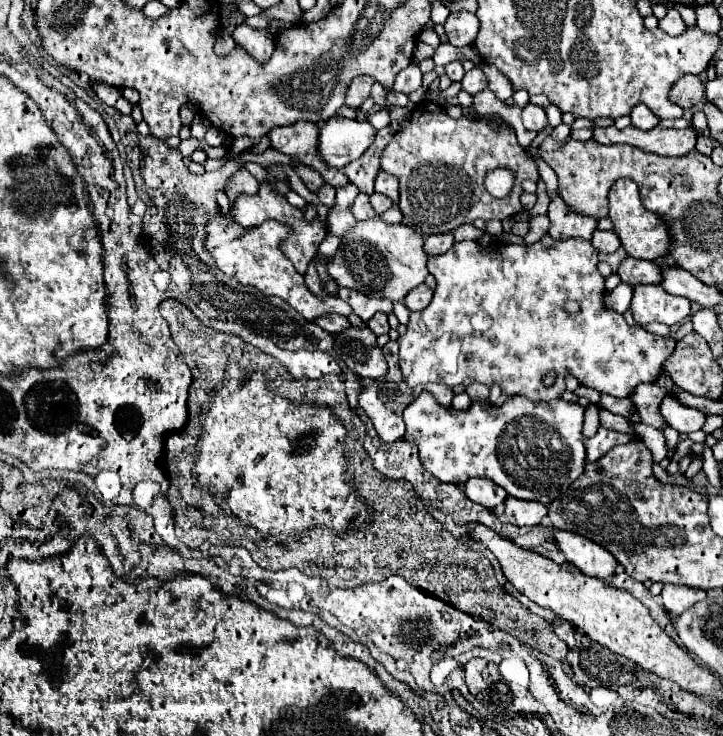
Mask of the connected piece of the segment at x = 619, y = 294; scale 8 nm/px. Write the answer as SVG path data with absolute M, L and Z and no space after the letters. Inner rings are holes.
M618 284L612 292L606 292L604 304L610 310L616 310L618 314L624 314L630 308L630 286L628 284Z

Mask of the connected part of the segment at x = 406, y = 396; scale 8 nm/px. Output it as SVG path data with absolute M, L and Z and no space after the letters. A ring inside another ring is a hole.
M390 340L384 348L384 356L388 360L388 374L384 380L376 380L372 382L368 388L362 390L360 394L360 406L366 410L366 414L370 416L378 436L384 440L384 442L396 442L396 440L402 440L404 438L404 432L406 432L406 424L404 424L404 418L402 418L402 412L406 406L410 406L410 402L414 402L414 398L424 392L424 388L410 388L404 378L402 378L402 372L400 372L400 364L398 364L398 342Z

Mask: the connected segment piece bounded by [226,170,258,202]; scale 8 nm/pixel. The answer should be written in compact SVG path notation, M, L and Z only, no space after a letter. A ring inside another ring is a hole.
M240 170L240 174L230 182L230 188L226 188L230 202L234 196L240 196L240 192L258 192L258 180L248 170Z

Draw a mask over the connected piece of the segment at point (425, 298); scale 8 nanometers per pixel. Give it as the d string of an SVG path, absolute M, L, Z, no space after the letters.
M424 284L422 288L414 288L414 292L410 292L410 294L406 296L404 304L406 304L406 308L408 308L408 310L412 310L412 312L422 310L422 308L426 308L426 306L430 304L432 294L434 294L434 292Z

